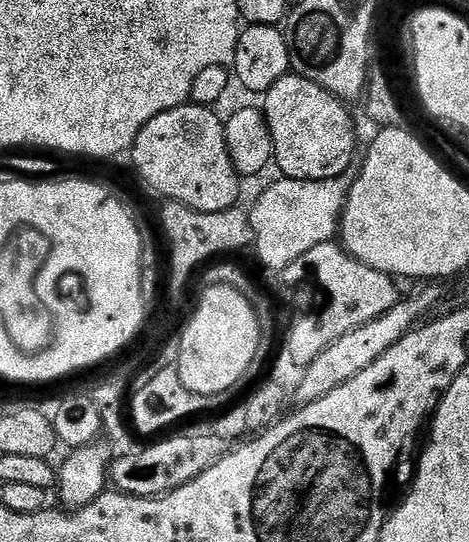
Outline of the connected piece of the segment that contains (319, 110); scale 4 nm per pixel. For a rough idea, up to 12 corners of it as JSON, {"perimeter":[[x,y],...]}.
{"perimeter":[[288,74],[262,93],[274,167],[328,180],[355,160],[344,101]]}

